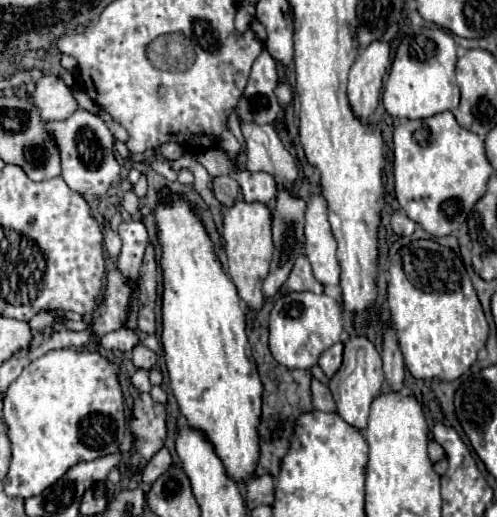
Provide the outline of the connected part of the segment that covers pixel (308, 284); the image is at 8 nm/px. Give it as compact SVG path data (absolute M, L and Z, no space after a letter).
M300 255L294 263L294 269L288 277L288 281L284 283L284 293L292 293L292 291L312 291L312 293L322 293L324 285L320 285L310 269L310 263L304 255Z

